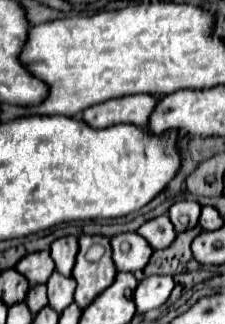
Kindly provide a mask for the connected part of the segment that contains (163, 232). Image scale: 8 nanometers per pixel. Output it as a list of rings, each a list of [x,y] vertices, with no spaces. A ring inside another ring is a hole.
[[[167,214],[157,216],[157,218],[149,220],[149,222],[145,222],[137,232],[151,244],[153,250],[167,248],[175,240],[175,236],[177,236]]]

